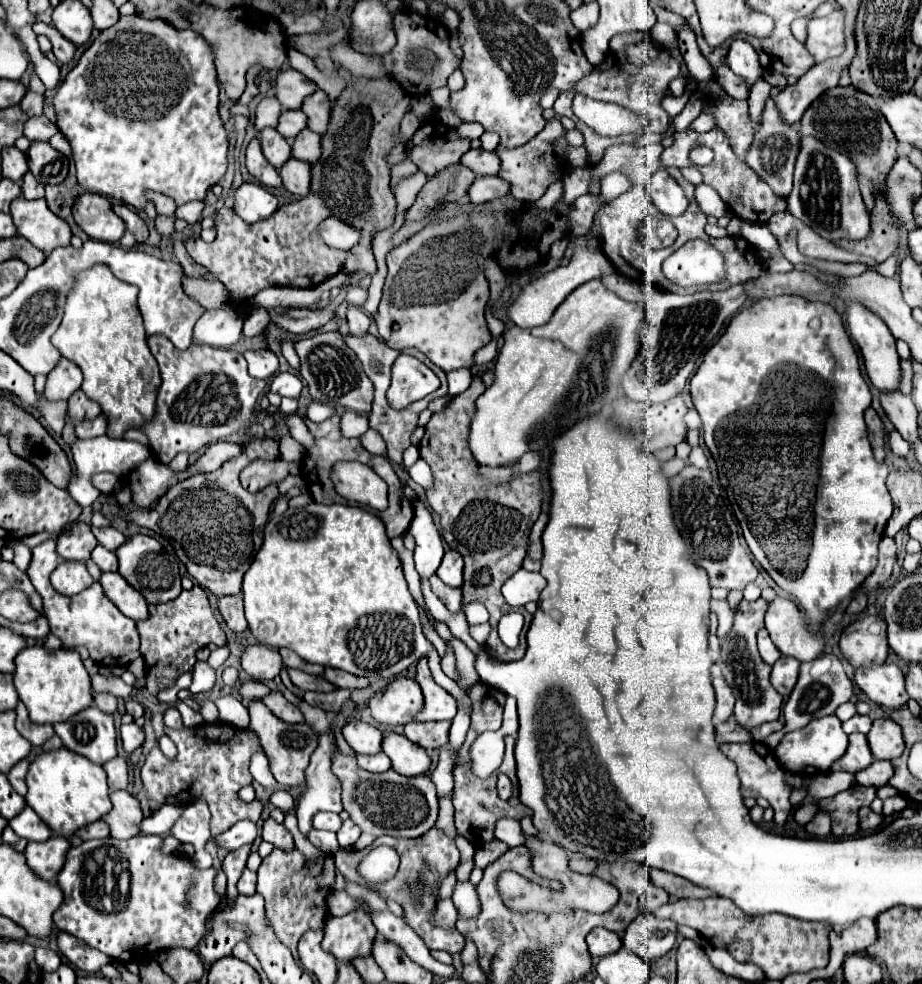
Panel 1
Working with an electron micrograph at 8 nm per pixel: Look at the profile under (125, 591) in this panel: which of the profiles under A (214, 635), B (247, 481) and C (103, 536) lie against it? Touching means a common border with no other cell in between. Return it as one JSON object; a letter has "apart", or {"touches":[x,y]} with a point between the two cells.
{"A":{"touches":[147,615]},"B":"apart","C":"apart"}

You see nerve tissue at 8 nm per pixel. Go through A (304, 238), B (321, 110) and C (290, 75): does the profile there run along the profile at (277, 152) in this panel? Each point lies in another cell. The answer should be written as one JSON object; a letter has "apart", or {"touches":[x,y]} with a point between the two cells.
{"A":"apart","B":"apart","C":"apart"}

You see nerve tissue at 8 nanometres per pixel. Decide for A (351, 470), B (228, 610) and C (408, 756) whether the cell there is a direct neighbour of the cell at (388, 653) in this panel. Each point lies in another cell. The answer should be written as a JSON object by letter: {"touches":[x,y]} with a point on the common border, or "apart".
{"A":{"touches":[358,504]},"B":{"touches":[244,612]},"C":"apart"}

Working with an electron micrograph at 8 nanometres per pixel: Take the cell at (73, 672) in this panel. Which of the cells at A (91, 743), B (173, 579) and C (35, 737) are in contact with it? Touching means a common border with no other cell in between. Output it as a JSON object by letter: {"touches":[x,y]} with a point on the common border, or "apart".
{"A":{"touches":[73,715]},"B":"apart","C":{"touches":[29,716]}}

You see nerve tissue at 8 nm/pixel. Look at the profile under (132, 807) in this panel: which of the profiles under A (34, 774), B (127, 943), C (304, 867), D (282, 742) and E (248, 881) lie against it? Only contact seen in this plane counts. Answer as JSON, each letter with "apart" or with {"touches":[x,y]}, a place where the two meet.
{"A":{"touches":[111,805]},"B":{"touches":[123,839]},"C":"apart","D":"apart","E":"apart"}

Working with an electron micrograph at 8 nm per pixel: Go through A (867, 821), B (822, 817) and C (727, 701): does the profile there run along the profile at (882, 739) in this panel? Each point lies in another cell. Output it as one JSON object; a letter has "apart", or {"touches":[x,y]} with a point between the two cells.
{"A":"apart","B":"apart","C":"apart"}

